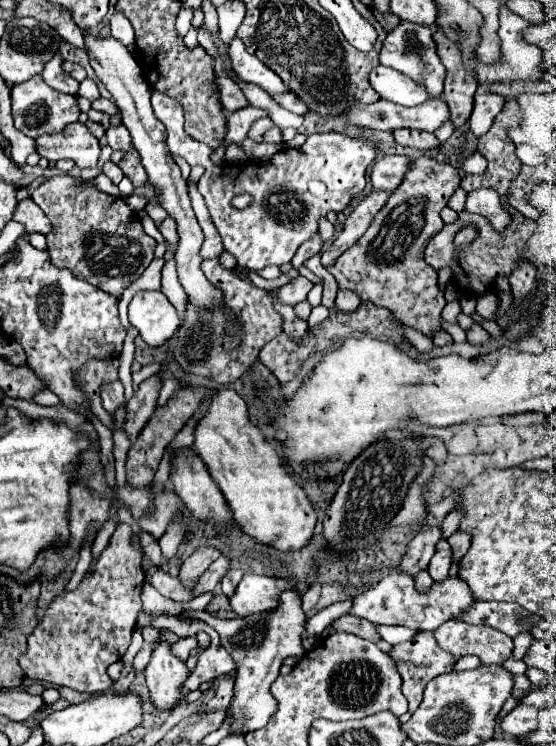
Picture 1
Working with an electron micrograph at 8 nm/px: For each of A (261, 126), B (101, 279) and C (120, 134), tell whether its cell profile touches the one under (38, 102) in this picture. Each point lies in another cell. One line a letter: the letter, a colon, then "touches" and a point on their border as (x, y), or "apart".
A: apart
B: apart
C: apart

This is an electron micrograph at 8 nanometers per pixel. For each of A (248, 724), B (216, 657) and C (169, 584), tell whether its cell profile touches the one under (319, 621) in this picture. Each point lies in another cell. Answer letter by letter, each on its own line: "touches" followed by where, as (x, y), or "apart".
A: touches (304, 628)
B: apart
C: apart

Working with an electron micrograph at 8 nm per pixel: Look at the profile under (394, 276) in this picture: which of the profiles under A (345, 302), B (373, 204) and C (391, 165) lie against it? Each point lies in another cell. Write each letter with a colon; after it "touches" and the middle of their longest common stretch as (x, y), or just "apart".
A: touches (353, 292)
B: touches (362, 234)
C: touches (404, 176)

